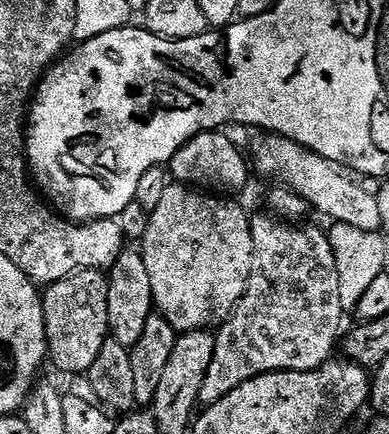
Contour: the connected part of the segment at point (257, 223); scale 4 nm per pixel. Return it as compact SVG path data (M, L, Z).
M268 216L252 218L253 262L247 287L233 312L216 330L215 355L211 355L211 367L203 378L198 395L202 406L219 403L219 399L235 391L235 387L262 377L264 373L310 373L330 360L338 348L343 333L343 310L339 303L339 271L335 267L335 253L331 251L328 232L313 225Z

